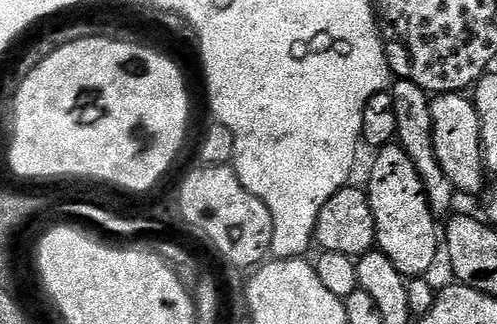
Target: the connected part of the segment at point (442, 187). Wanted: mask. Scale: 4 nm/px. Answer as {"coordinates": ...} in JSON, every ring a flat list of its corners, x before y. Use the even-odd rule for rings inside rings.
{"coordinates":[[397,79,390,88,393,98,393,112,396,117,395,139,403,152,412,160,413,167,416,168,418,178,425,189,426,202,430,211,436,218,447,217,453,211,456,191,451,181,444,176,443,169,440,168,436,160,434,141,432,132,434,125,431,120,431,99,429,93,412,81]]}

